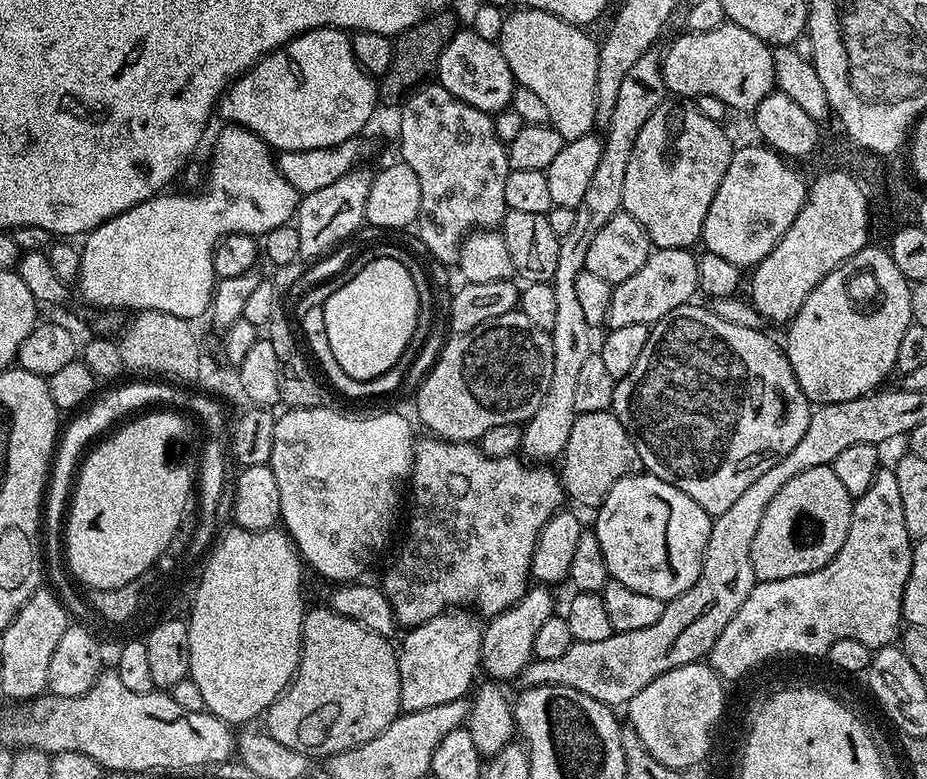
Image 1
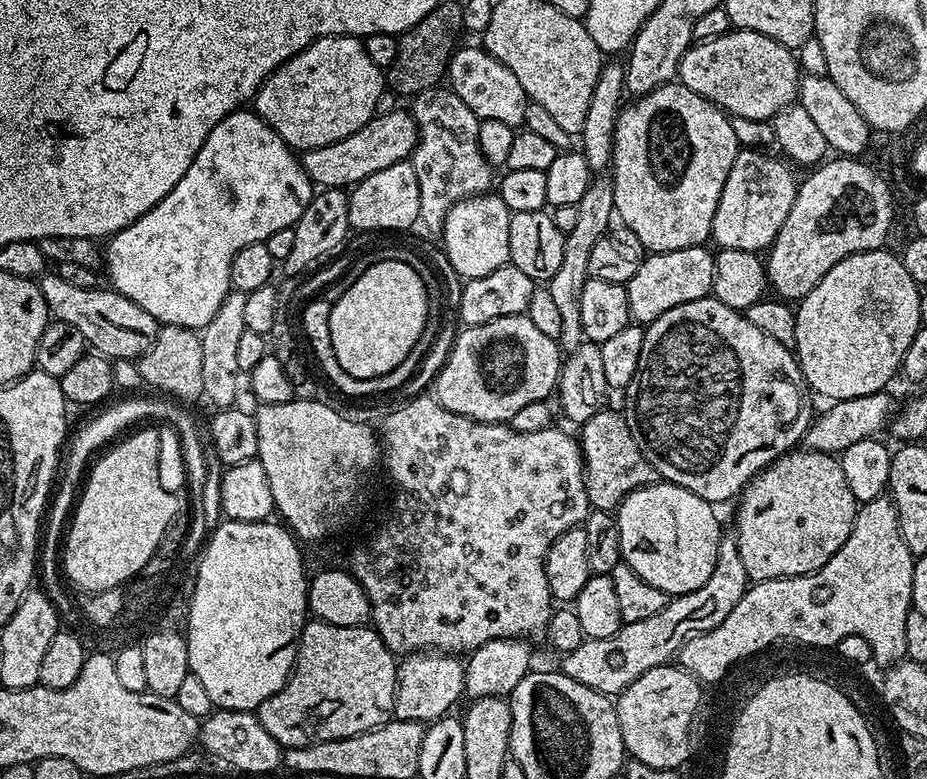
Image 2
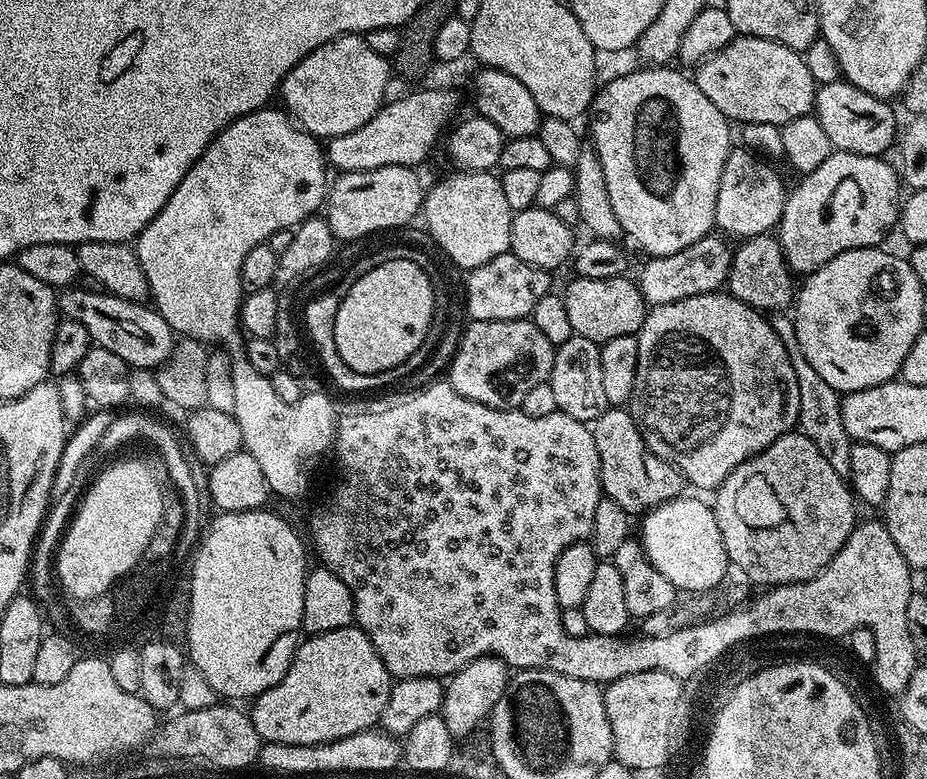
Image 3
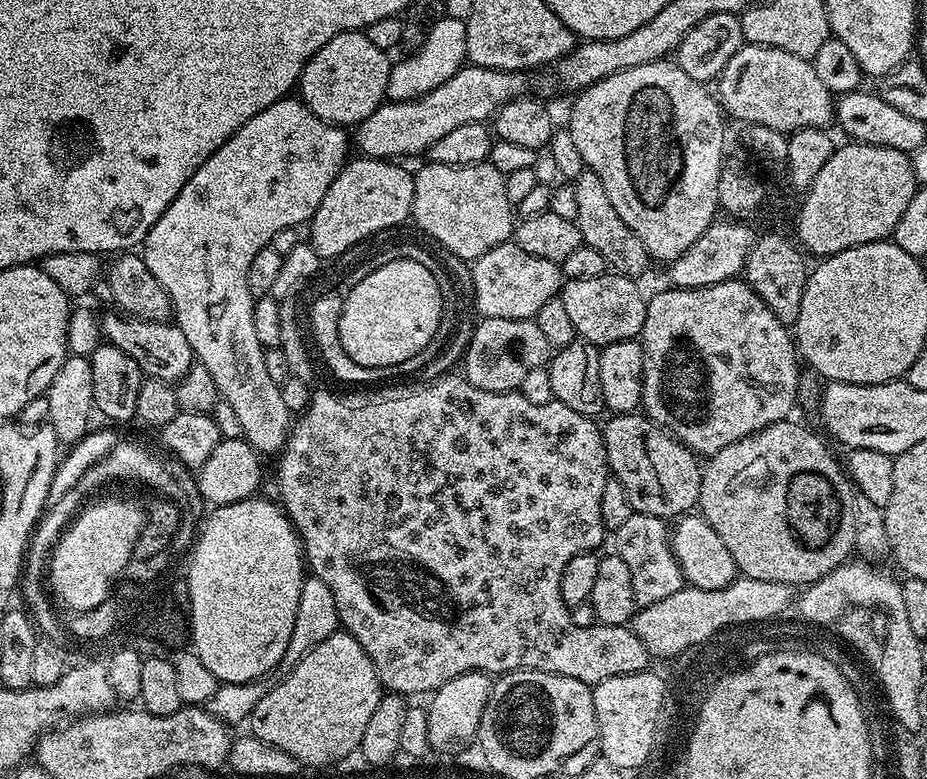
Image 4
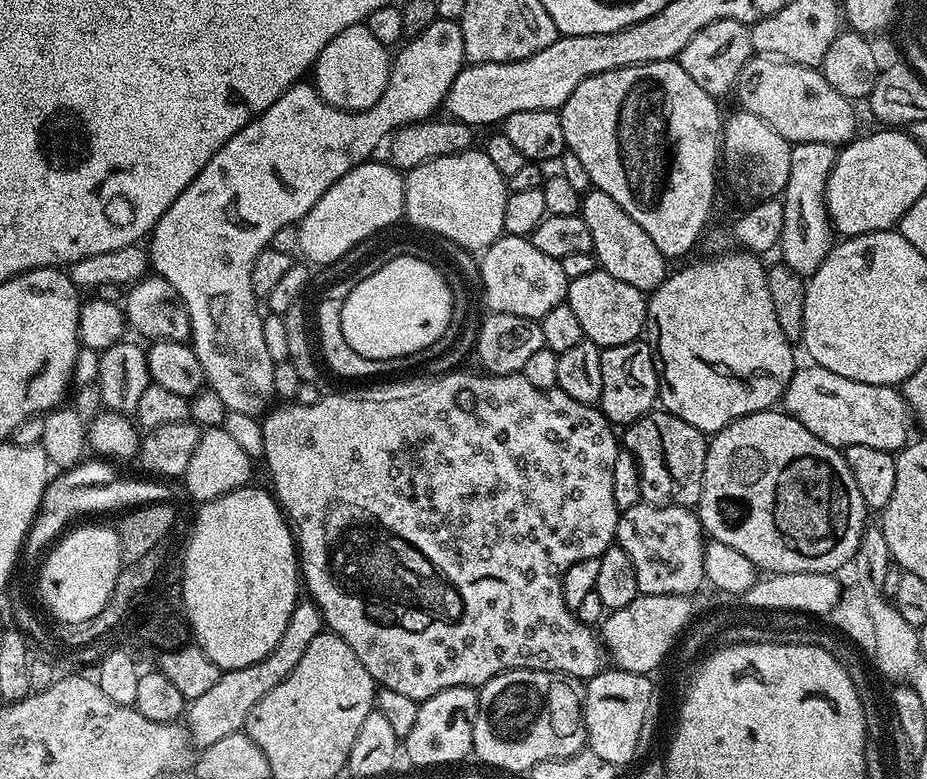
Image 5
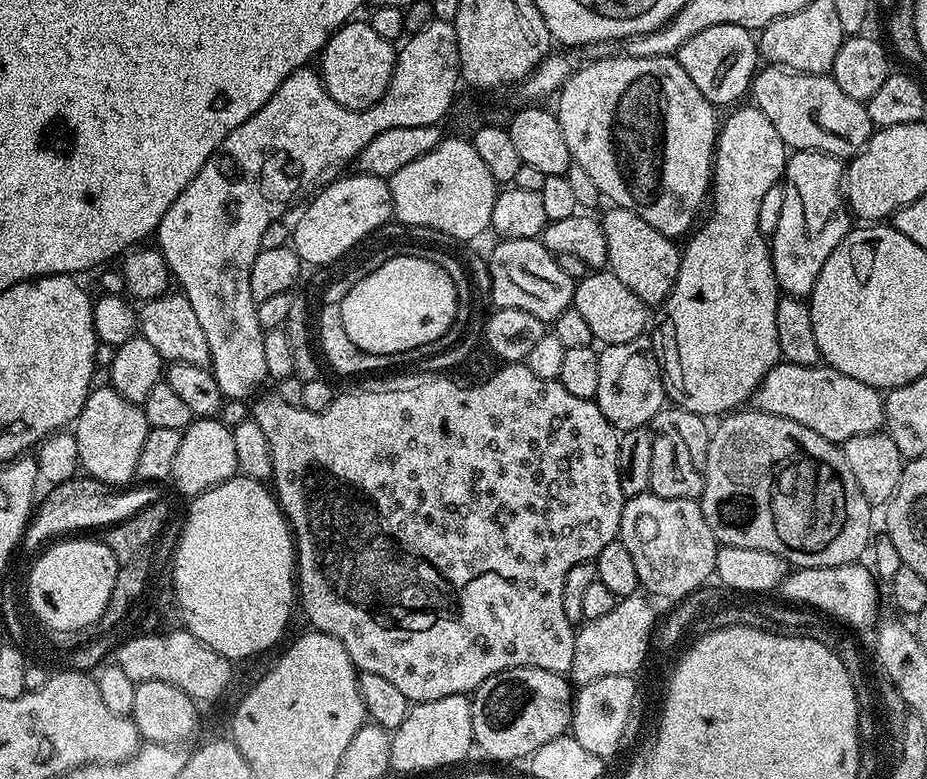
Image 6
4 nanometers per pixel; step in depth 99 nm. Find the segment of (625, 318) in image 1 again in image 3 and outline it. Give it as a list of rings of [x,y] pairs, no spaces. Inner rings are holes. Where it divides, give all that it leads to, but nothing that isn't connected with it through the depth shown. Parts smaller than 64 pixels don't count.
[[[709,234],[686,246],[686,250],[678,250],[678,254],[651,257],[647,261],[649,264],[641,270],[640,276],[638,275],[640,293],[644,295],[645,305],[669,304],[682,298],[694,298],[698,294],[721,291],[731,269],[733,249],[727,248],[719,238],[721,239],[719,235]]]

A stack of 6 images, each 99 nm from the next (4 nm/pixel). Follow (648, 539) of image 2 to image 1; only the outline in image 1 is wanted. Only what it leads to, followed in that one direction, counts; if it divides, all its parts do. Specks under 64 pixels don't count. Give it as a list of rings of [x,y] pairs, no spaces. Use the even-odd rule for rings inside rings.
[[[651,474],[640,475],[627,476],[610,486],[610,494],[606,494],[599,508],[595,509],[594,531],[604,551],[611,579],[622,582],[622,586],[630,586],[630,590],[638,590],[638,594],[650,594],[667,602],[690,590],[690,586],[698,582],[713,517],[702,510],[702,506],[698,506],[698,502],[694,502],[690,494],[678,490],[678,486]]]

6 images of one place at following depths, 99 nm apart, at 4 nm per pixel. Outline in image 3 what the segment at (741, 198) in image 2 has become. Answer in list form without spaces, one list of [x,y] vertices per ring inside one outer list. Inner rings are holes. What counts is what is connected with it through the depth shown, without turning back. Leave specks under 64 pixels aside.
[[[743,146],[731,149],[726,158],[726,166],[722,170],[722,178],[718,182],[718,202],[716,203],[715,227],[721,233],[729,232],[732,236],[747,238],[764,233],[771,233],[779,225],[780,216],[784,213],[784,201],[786,199],[786,187],[780,181],[780,176],[772,168],[773,165],[767,159],[761,158],[748,151]]]

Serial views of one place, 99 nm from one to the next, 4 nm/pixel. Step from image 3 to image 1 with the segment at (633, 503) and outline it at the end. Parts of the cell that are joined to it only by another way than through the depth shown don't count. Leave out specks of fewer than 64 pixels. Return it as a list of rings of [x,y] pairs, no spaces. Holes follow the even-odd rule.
[[[611,410],[577,415],[574,426],[570,426],[570,438],[566,438],[559,464],[558,475],[564,485],[565,497],[589,510],[599,508],[614,482],[633,475],[641,467],[638,450],[630,434],[626,434],[626,426],[618,422],[616,413]]]

